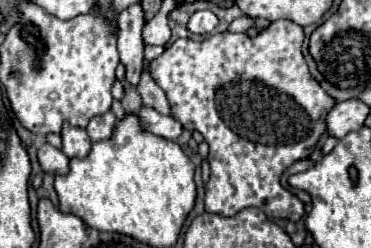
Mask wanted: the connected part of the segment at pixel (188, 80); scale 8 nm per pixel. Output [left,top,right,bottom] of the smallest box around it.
[150,20,336,222]

